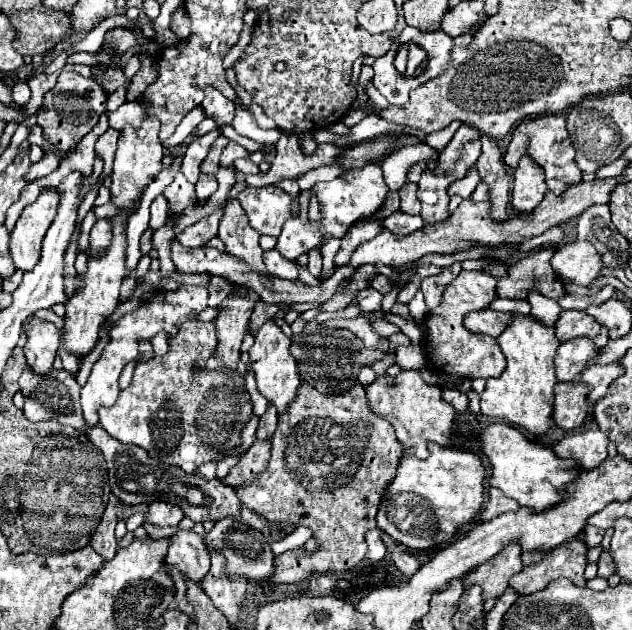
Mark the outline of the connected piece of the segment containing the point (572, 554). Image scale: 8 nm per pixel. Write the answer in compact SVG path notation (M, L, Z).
M579 538L565 542L557 548L553 548L549 554L543 556L543 560L535 566L523 568L519 574L511 578L511 586L517 594L533 594L539 590L545 590L545 586L551 580L557 578L569 578L577 586L585 586L585 566L587 566L587 546Z

